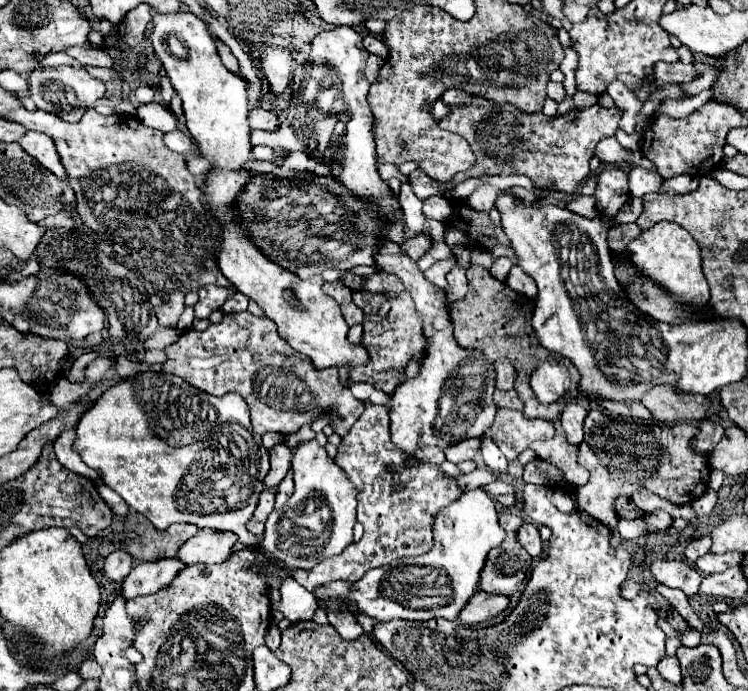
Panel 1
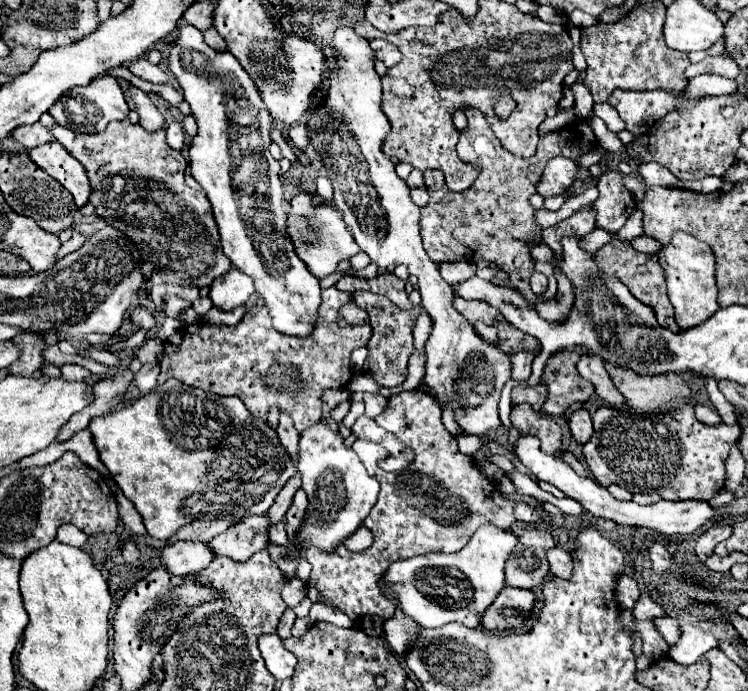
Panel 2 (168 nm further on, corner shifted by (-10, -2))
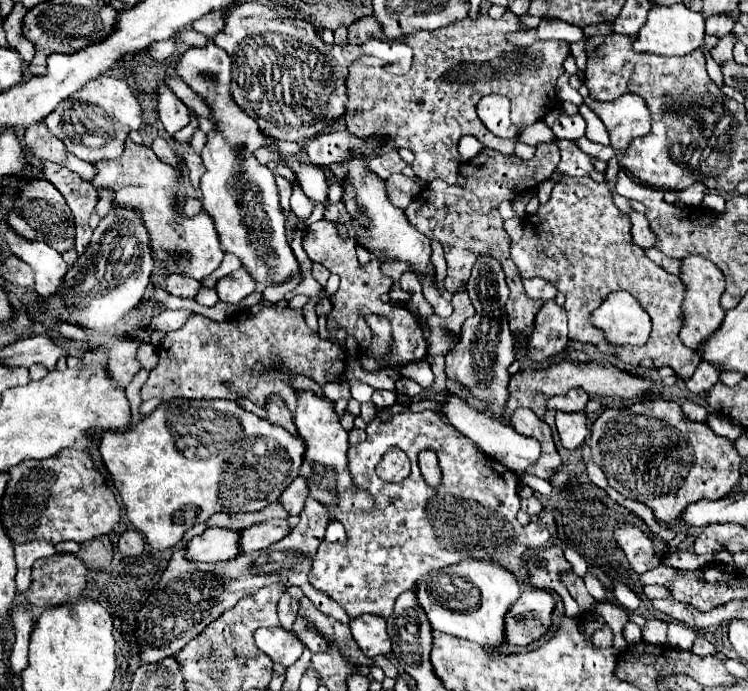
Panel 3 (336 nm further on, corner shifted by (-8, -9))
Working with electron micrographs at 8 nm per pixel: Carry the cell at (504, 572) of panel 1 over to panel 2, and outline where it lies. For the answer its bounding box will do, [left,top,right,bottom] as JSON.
[506,528,556,588]

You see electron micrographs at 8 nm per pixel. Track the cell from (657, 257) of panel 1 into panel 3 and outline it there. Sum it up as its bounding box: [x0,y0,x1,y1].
[680,255,726,351]

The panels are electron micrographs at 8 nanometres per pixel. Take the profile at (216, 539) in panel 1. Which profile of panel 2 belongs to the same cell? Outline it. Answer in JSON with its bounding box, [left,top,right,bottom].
[208,516,268,562]

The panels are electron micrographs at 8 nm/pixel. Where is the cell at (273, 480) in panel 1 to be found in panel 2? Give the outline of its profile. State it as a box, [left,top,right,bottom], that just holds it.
[276,412,300,464]

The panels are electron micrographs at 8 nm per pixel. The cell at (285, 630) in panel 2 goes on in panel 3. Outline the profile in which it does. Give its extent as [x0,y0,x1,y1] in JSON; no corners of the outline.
[278,591,298,629]

